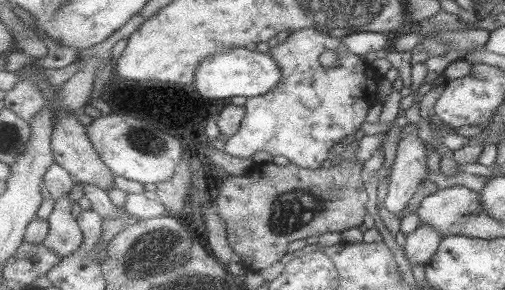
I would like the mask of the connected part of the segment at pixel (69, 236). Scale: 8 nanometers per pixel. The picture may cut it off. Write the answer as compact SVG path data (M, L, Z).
M66 195L56 202L53 213L48 217L51 231L44 244L63 258L75 253L85 241L84 229L73 215L73 205L75 202Z

